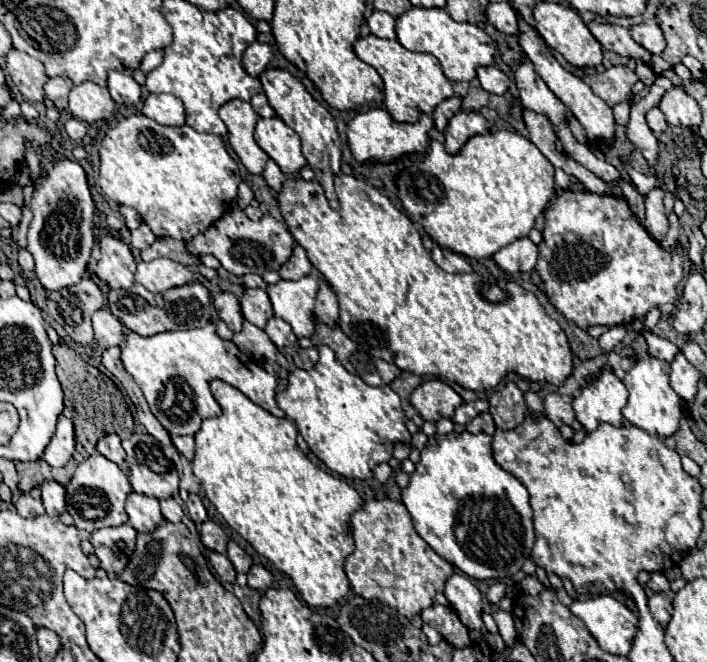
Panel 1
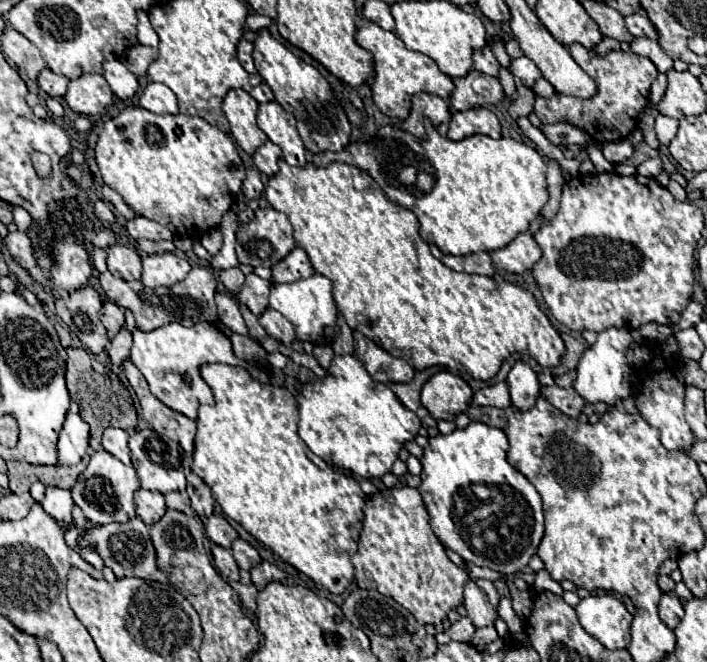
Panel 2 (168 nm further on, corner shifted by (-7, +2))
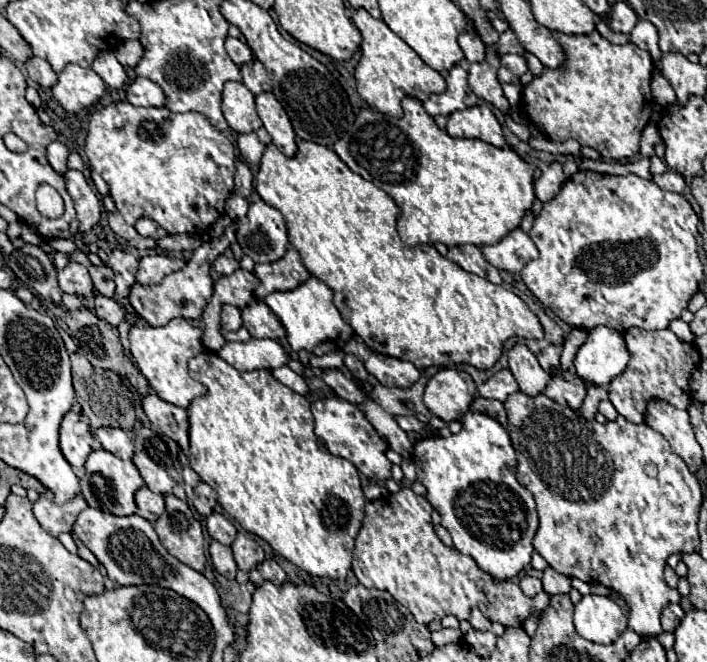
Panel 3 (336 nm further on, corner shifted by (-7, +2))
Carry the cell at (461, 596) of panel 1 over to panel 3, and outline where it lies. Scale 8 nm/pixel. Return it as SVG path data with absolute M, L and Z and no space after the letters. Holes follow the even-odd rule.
M477 607L471 611L469 623L471 623L473 629L479 629L479 631L487 631L487 629L491 629L491 621L489 621Z

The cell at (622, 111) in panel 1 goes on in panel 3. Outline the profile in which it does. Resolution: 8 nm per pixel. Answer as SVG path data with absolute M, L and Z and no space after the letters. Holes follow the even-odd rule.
M639 19L639 23L635 25L635 29L631 31L629 39L631 39L631 43L633 43L633 45L637 45L639 49L649 51L649 53L651 53L651 57L653 57L655 61L659 61L659 59L663 57L663 53L661 53L661 49L659 49L657 29L655 29L655 25L651 25L649 21Z

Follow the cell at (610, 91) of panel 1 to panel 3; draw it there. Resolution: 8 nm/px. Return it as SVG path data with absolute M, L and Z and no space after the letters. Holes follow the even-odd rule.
M597 31L587 37L571 37L555 33L559 45L567 51L567 61L561 69L545 69L541 77L535 77L521 97L521 111L529 121L541 123L553 141L565 141L569 137L577 139L581 145L597 149L605 159L631 159L639 153L639 139L649 121L653 95L651 95L651 77L653 77L653 59L647 51L637 45L613 45L603 39Z

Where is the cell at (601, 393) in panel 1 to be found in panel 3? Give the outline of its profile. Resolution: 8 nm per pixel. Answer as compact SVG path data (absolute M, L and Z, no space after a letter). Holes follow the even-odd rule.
M599 325L589 331L585 345L577 351L575 373L587 385L607 387L627 369L627 363L629 351L623 335Z

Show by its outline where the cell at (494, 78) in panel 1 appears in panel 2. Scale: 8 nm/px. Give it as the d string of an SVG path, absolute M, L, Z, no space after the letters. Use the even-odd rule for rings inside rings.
M483 47L483 49L477 49L473 53L473 67L481 73L487 73L487 75L493 75L497 77L499 75L499 63L497 59L493 57L491 49L489 47Z

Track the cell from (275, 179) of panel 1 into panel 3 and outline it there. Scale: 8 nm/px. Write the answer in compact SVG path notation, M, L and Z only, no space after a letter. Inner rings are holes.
M261 127L261 129L257 129L255 133L239 135L237 147L239 147L241 155L245 157L245 161L247 161L251 167L259 167L267 143L271 143L271 137L269 137L269 133Z

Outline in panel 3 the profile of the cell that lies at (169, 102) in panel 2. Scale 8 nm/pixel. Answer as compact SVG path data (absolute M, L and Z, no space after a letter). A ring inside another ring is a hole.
M137 77L133 85L127 89L127 101L137 107L165 107L167 97L159 85L155 85L151 79Z

